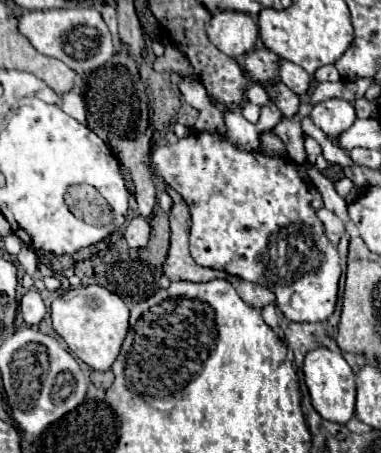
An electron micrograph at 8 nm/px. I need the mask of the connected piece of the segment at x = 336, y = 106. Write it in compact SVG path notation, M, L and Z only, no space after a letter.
M329 99L317 103L311 109L309 117L329 139L337 139L343 131L347 131L353 125L355 109L349 101Z

